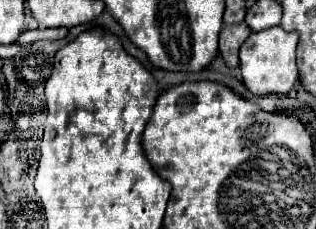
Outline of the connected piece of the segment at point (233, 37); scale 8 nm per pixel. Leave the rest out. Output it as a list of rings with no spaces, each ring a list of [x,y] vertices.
[[[235,23],[235,25],[223,25],[221,37],[219,37],[219,53],[225,59],[229,67],[239,65],[239,47],[243,41],[251,35],[251,29],[247,23]]]

